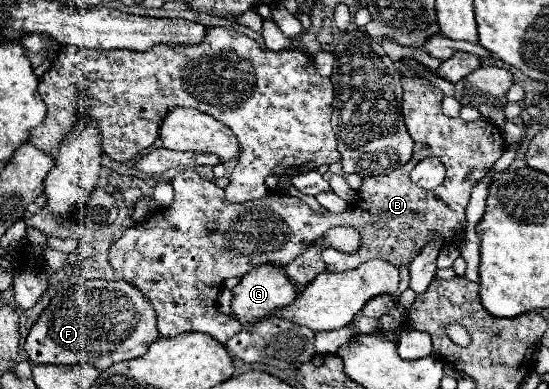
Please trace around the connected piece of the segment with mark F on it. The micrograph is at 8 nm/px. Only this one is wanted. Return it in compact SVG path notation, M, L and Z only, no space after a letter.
M81 280L61 290L29 330L25 352L33 364L89 362L105 370L115 362L133 360L147 352L159 338L151 302L125 280Z

